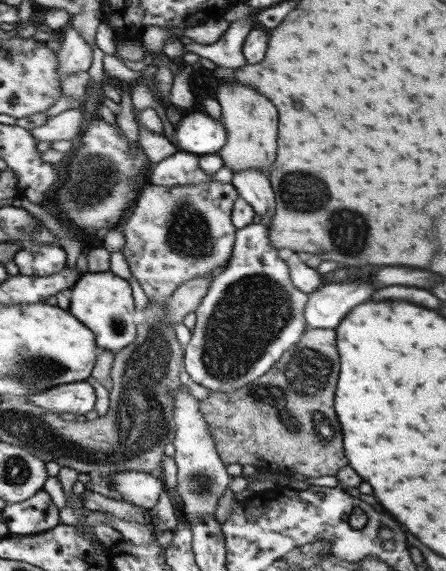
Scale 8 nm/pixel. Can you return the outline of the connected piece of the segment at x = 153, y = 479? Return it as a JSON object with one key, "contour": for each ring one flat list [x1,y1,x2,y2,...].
{"contour":[[117,472,109,475,114,488,122,494,125,501,150,510,155,508,167,490,163,477,149,472]]}

